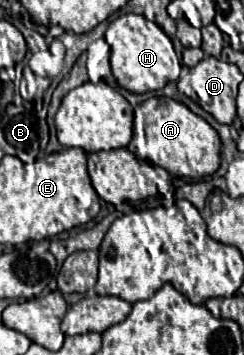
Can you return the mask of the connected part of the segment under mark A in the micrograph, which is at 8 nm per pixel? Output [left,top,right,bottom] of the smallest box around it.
[129,97,221,179]

